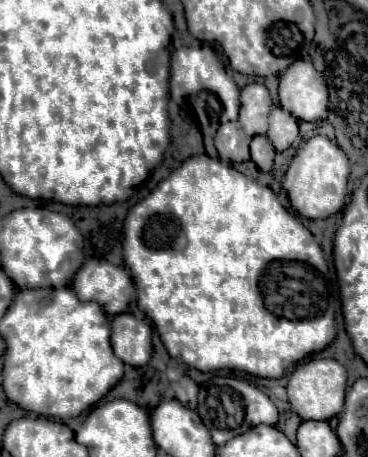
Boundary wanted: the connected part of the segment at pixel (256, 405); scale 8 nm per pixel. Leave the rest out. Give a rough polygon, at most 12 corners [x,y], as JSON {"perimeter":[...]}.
{"perimeter":[[226,378],[246,400],[248,424],[274,426],[278,410],[262,390]]}

